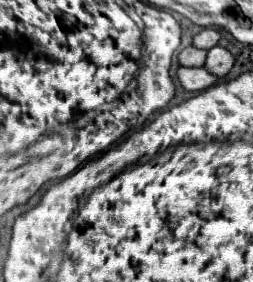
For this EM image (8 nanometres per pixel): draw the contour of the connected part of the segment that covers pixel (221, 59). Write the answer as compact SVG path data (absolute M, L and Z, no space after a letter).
M212 47L212 49L208 51L208 59L204 61L202 67L204 67L208 73L212 73L212 75L222 77L222 75L226 75L226 73L232 69L232 65L234 65L234 59L232 59L232 55L230 55L226 49L222 49L222 47Z

